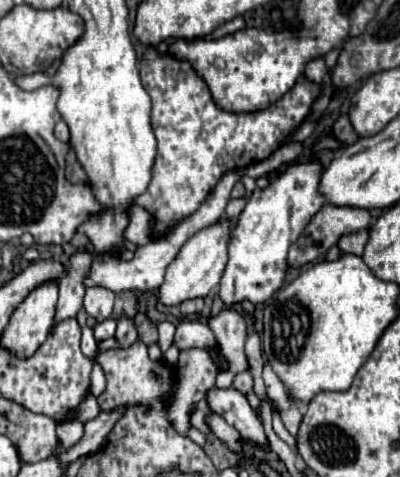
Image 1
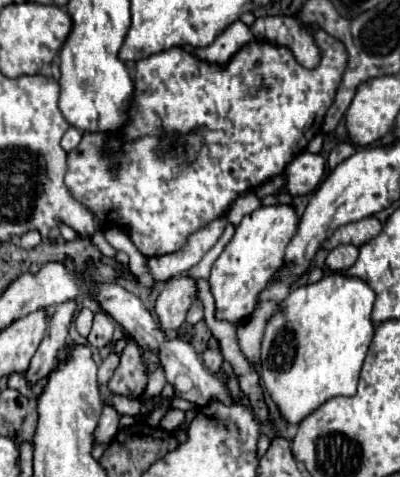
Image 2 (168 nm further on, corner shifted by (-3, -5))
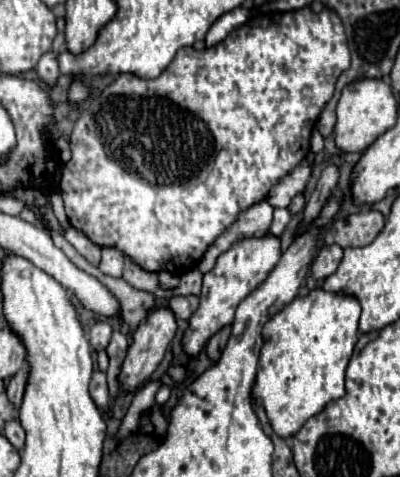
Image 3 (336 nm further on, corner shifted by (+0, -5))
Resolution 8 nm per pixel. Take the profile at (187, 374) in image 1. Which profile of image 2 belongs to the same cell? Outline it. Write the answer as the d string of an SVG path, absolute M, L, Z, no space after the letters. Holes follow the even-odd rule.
M215 338L209 340L209 348L203 352L203 364L205 368L209 368L209 372L217 374L221 370L221 364L223 364L223 356L221 356L221 350L219 350L219 344Z

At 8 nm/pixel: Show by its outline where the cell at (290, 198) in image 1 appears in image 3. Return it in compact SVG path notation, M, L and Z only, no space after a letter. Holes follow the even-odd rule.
M264 234L260 238L246 238L236 242L228 252L224 252L216 266L204 274L202 294L200 294L200 306L190 316L188 328L182 336L182 348L184 354L190 358L198 358L210 336L214 336L222 326L232 324L234 312L238 304L258 286L266 280L266 276L272 272L272 268L280 260L280 240L272 234Z

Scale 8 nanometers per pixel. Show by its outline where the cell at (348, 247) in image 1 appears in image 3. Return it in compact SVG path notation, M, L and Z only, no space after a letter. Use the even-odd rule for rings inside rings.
M338 244L318 248L318 254L316 254L312 268L310 268L312 276L316 280L324 280L326 276L330 276L338 268L340 260L342 260L342 248Z

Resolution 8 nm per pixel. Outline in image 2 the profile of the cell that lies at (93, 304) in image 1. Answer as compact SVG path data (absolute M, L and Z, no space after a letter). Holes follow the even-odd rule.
M99 310L99 312L95 312L93 330L91 330L91 334L87 336L87 340L89 340L89 344L91 344L93 348L103 348L103 346L107 346L107 344L111 342L113 330L115 330L115 328L113 328L113 318L111 318L107 312Z

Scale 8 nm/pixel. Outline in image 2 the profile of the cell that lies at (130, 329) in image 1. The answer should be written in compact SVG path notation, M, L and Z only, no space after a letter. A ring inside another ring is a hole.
M111 352L103 362L101 362L101 366L99 366L99 384L107 384L109 382L109 378L113 376L113 370L119 366L119 354L117 352Z

